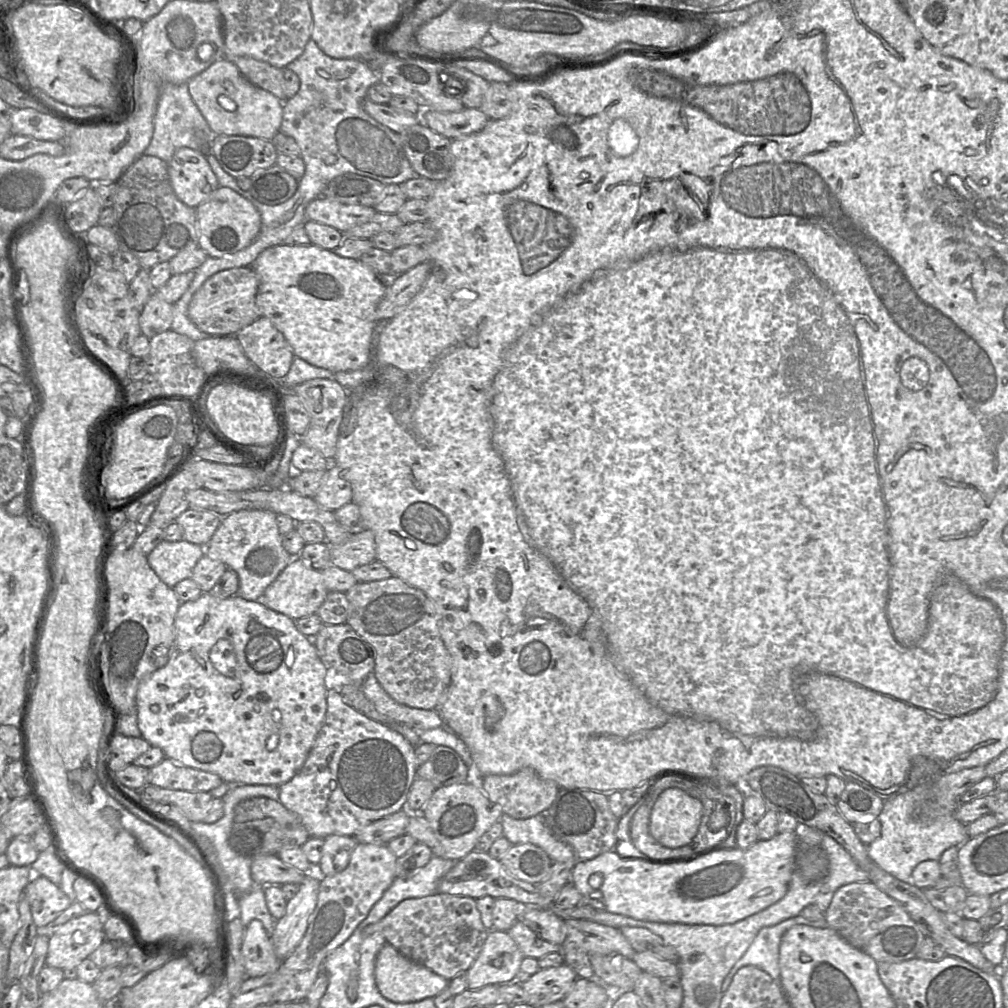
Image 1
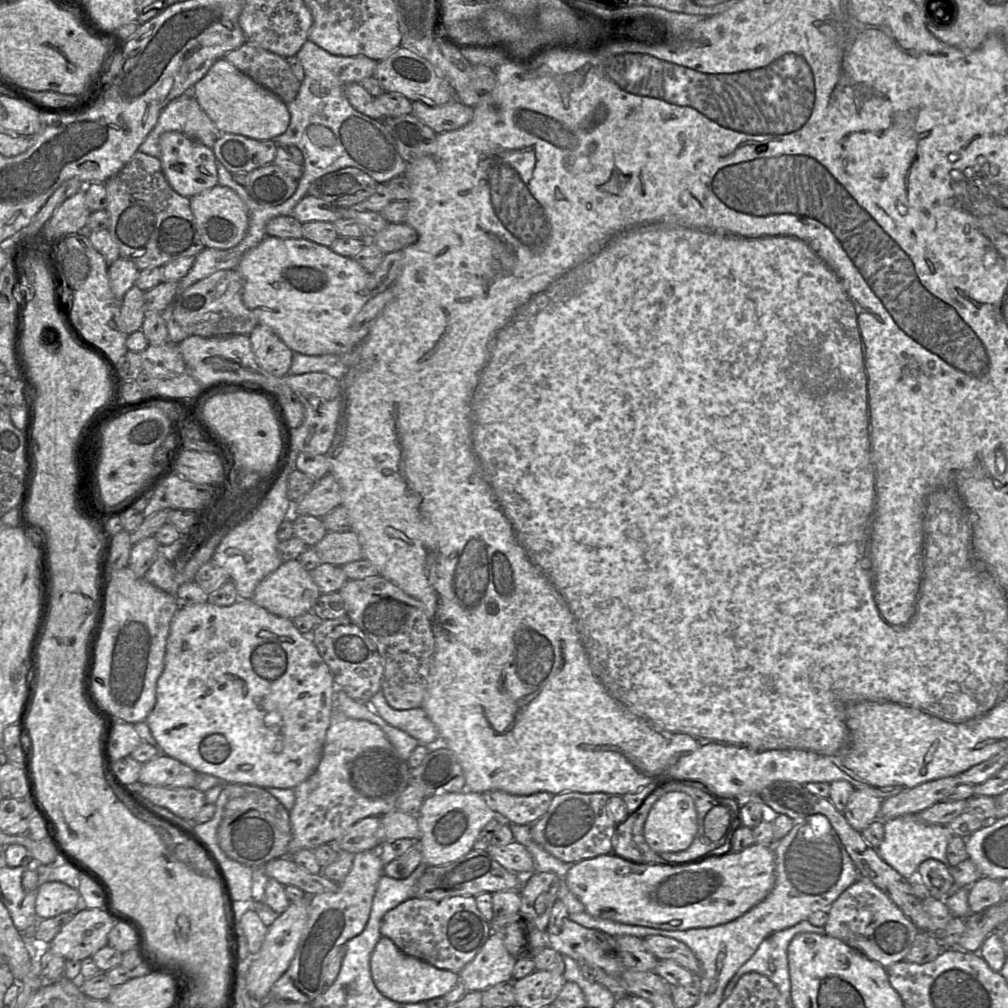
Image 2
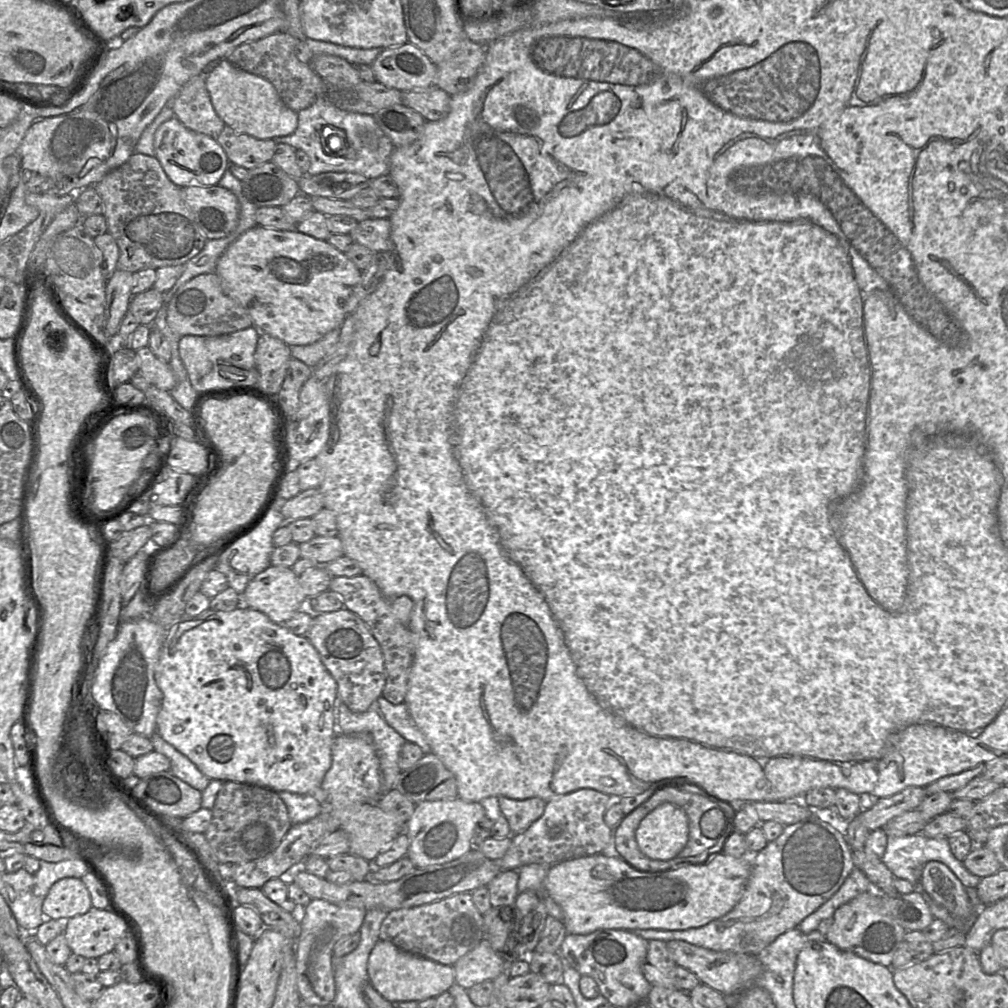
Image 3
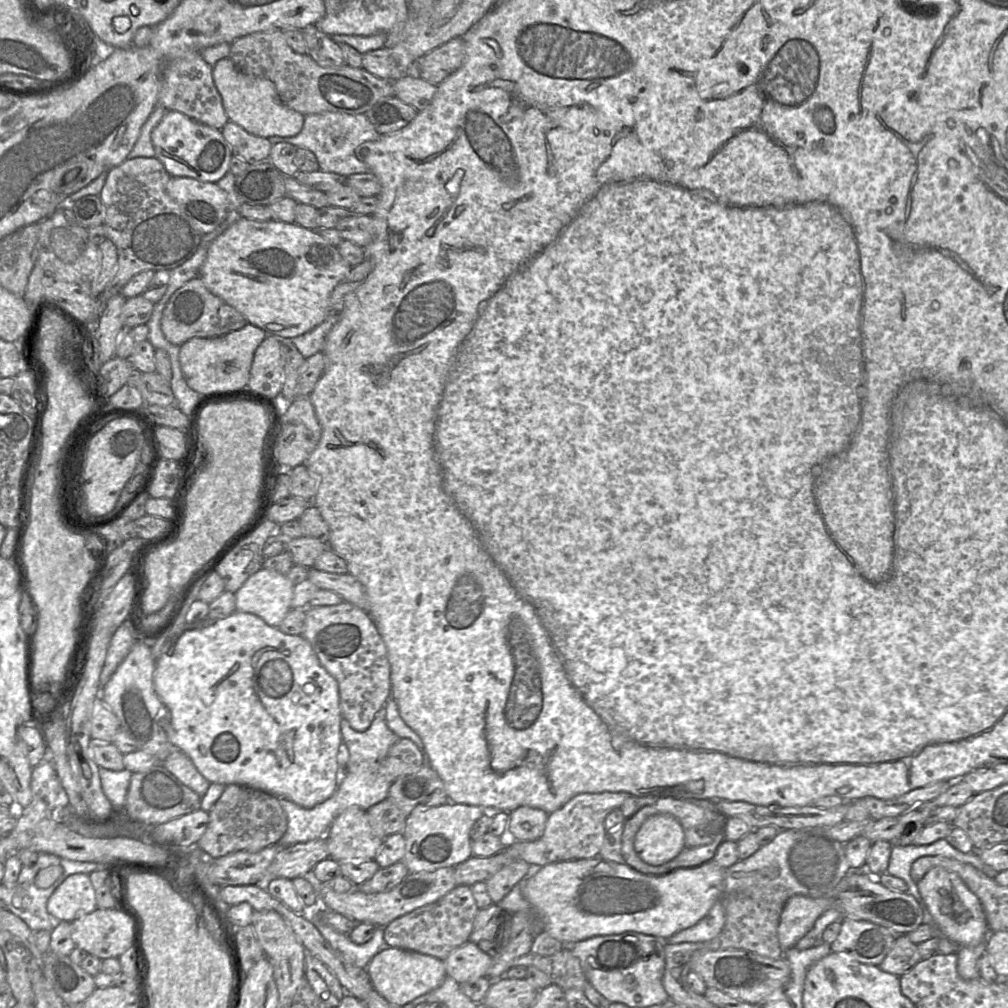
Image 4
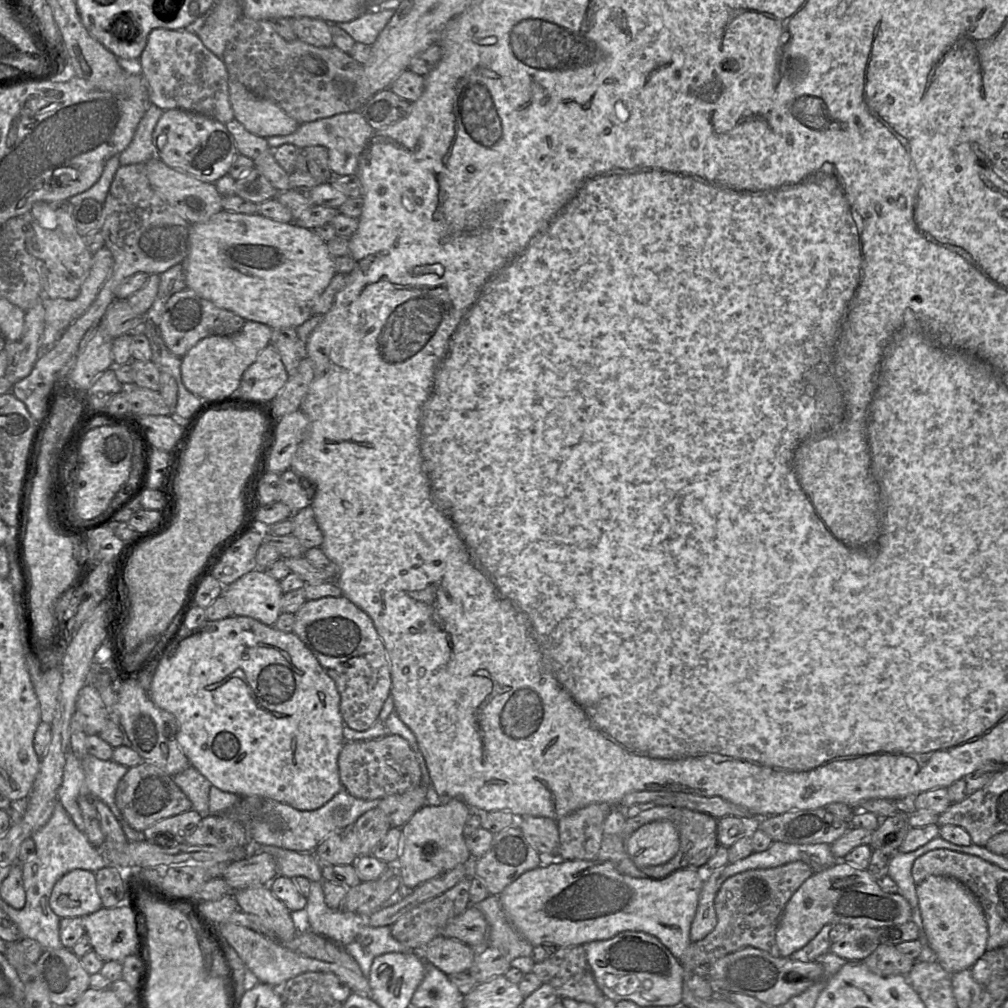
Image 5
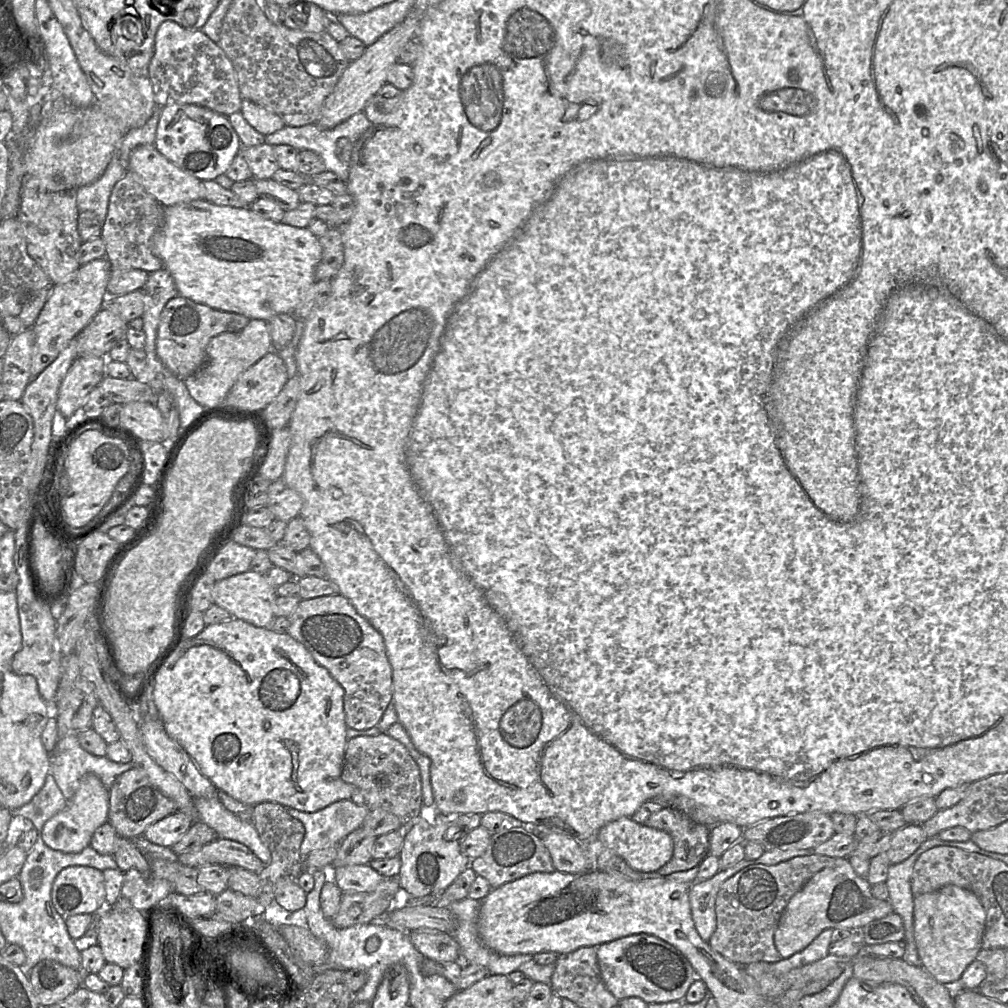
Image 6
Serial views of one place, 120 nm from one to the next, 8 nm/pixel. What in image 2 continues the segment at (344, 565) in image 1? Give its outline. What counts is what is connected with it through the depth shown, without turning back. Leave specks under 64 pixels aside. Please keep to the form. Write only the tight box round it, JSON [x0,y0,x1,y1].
[313,531,363,566]

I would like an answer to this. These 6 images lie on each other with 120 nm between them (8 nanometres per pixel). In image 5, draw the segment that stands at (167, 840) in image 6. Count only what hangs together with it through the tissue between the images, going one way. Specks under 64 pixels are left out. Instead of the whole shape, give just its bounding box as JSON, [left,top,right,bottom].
[142,810,202,847]

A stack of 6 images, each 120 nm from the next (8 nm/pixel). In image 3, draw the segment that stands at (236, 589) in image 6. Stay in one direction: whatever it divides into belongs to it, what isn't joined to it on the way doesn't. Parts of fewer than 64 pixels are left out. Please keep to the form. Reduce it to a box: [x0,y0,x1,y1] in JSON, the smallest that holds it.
[242,565,307,624]

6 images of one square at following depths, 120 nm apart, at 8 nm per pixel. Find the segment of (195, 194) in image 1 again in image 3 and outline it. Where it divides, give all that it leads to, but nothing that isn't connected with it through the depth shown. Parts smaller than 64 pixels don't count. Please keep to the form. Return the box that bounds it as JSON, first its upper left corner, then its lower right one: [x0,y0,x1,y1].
[154,116,230,188]

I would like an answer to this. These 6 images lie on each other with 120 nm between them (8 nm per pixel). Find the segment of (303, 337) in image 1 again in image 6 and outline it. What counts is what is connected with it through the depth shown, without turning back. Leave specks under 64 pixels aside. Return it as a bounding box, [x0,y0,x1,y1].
[153,199,322,321]

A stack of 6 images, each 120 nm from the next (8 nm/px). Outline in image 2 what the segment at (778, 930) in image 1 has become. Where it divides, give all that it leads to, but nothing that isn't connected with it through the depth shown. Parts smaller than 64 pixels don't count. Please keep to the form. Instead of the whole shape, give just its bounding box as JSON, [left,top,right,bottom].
[724,920,826,1003]

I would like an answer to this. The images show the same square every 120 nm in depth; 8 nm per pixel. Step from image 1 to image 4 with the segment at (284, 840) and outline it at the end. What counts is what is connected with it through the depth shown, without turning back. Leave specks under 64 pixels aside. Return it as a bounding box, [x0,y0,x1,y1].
[196,784,287,858]

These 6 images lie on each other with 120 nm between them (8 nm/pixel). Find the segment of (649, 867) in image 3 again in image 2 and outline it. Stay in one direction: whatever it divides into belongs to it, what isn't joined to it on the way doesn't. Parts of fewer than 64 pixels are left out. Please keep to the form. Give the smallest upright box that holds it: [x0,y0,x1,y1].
[613,792,678,864]

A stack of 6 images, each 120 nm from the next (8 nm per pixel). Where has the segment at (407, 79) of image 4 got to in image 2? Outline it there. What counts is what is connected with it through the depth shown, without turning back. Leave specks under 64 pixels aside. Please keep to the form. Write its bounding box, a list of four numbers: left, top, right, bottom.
[412,100,474,134]

